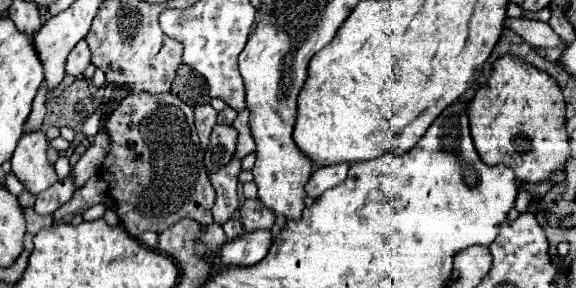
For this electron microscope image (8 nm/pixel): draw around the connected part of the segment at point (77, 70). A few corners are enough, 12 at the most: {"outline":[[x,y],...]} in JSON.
{"outline":[[82,40],[66,58],[66,74],[82,76],[90,48]]}

